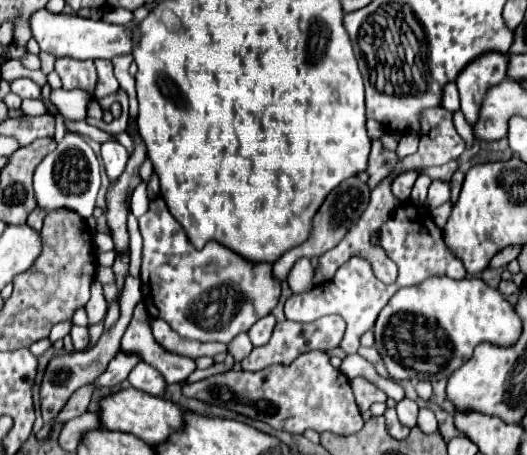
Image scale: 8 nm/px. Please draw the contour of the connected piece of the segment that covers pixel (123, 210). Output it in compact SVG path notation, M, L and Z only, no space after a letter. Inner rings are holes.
M133 139L133 153L129 155L127 169L119 177L119 181L113 181L107 191L107 227L115 241L115 253L127 253L129 249L129 233L127 233L127 215L129 215L129 197L135 191L135 187L141 183L139 179L139 167L143 165L147 153L143 141Z

